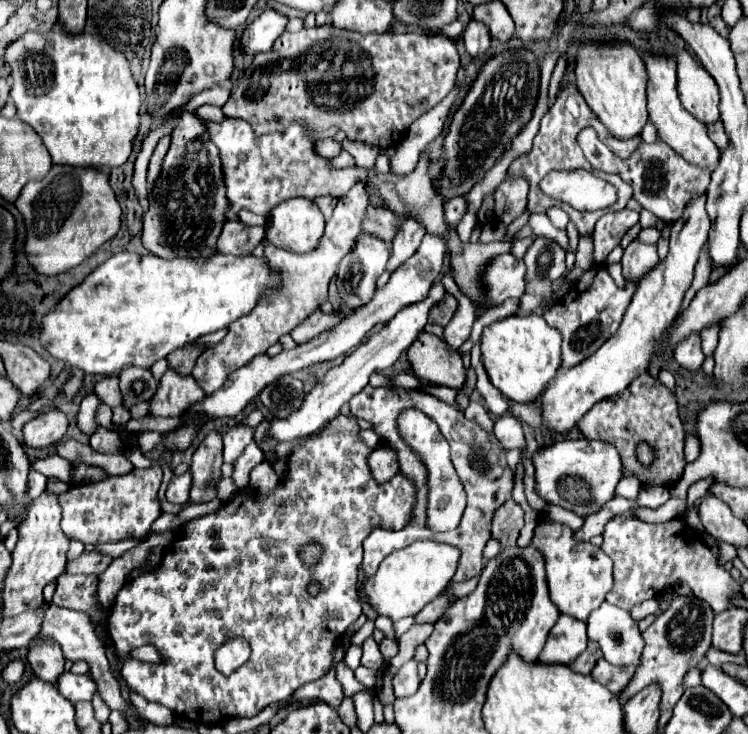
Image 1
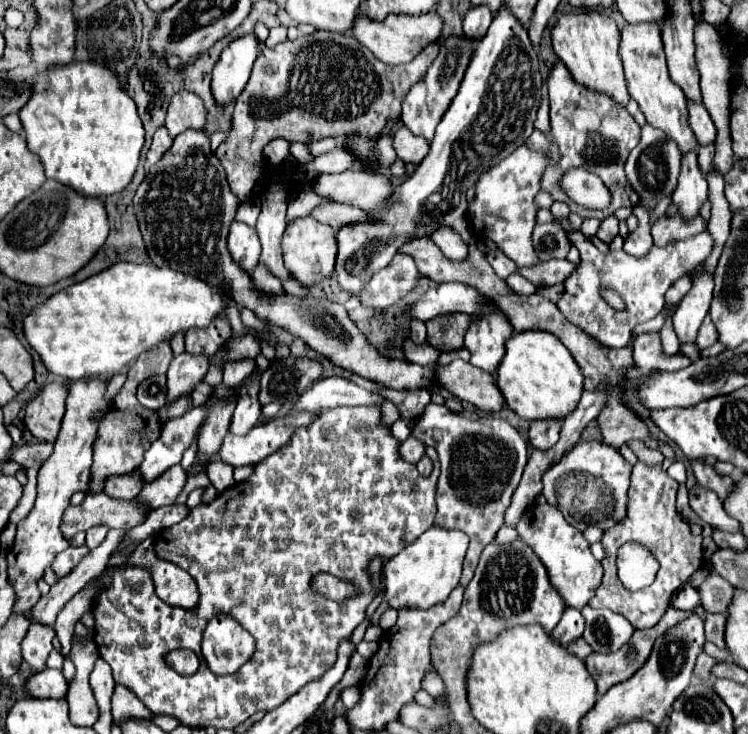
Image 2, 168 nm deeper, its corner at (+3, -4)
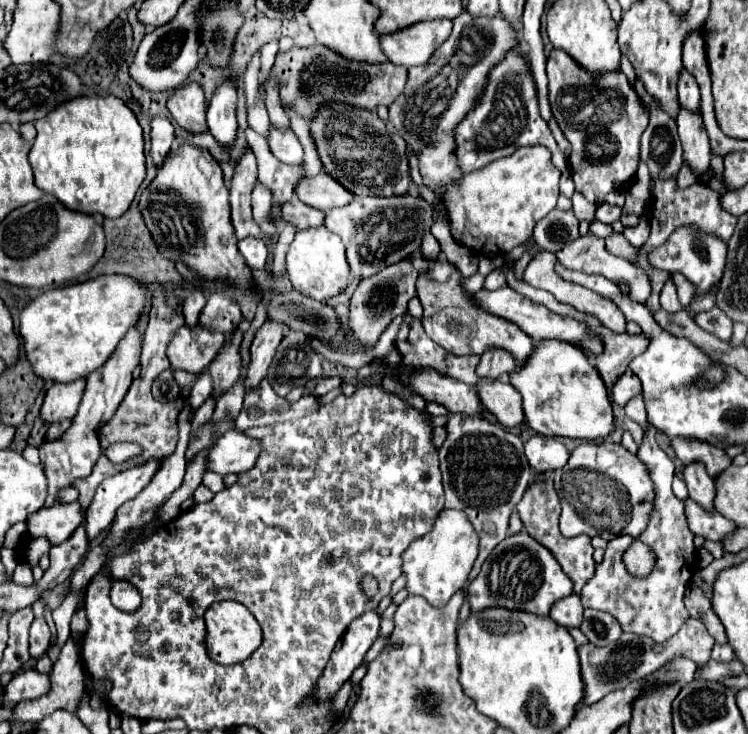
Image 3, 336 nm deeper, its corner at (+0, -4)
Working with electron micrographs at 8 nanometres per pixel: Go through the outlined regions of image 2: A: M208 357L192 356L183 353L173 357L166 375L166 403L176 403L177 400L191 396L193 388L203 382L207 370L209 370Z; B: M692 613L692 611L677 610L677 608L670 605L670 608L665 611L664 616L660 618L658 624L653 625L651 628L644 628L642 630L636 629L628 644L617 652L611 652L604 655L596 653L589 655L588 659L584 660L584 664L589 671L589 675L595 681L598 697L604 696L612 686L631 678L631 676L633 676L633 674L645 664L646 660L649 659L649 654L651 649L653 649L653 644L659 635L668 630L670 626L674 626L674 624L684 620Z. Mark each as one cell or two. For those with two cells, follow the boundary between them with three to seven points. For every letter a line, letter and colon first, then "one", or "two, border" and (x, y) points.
A: one
B: one

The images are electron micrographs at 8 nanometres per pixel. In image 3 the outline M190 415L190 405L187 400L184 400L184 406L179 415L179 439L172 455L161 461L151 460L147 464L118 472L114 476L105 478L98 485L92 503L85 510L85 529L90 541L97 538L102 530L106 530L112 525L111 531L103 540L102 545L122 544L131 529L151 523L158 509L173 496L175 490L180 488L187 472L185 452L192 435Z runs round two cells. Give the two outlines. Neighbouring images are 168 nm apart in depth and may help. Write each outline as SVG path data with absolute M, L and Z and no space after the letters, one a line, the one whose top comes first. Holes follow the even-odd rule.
M184 400L184 406L179 415L179 439L175 451L172 455L161 460L160 467L156 469L156 474L152 476L152 480L150 480L147 485L144 485L142 491L140 491L133 500L122 504L122 506L118 508L115 520L113 520L113 524L111 524L111 531L108 533L107 538L103 540L103 546L122 544L123 539L125 539L126 534L129 533L131 529L140 527L143 524L151 523L158 509L164 505L164 503L173 496L173 492L182 485L183 478L187 472L185 452L188 447L190 436L192 435L191 421L189 419L190 415L190 405L187 400Z
M151 460L135 468L118 472L105 478L94 493L92 503L85 510L85 529L89 540L94 540L102 530L109 528L122 504L133 500L147 485L161 461Z

